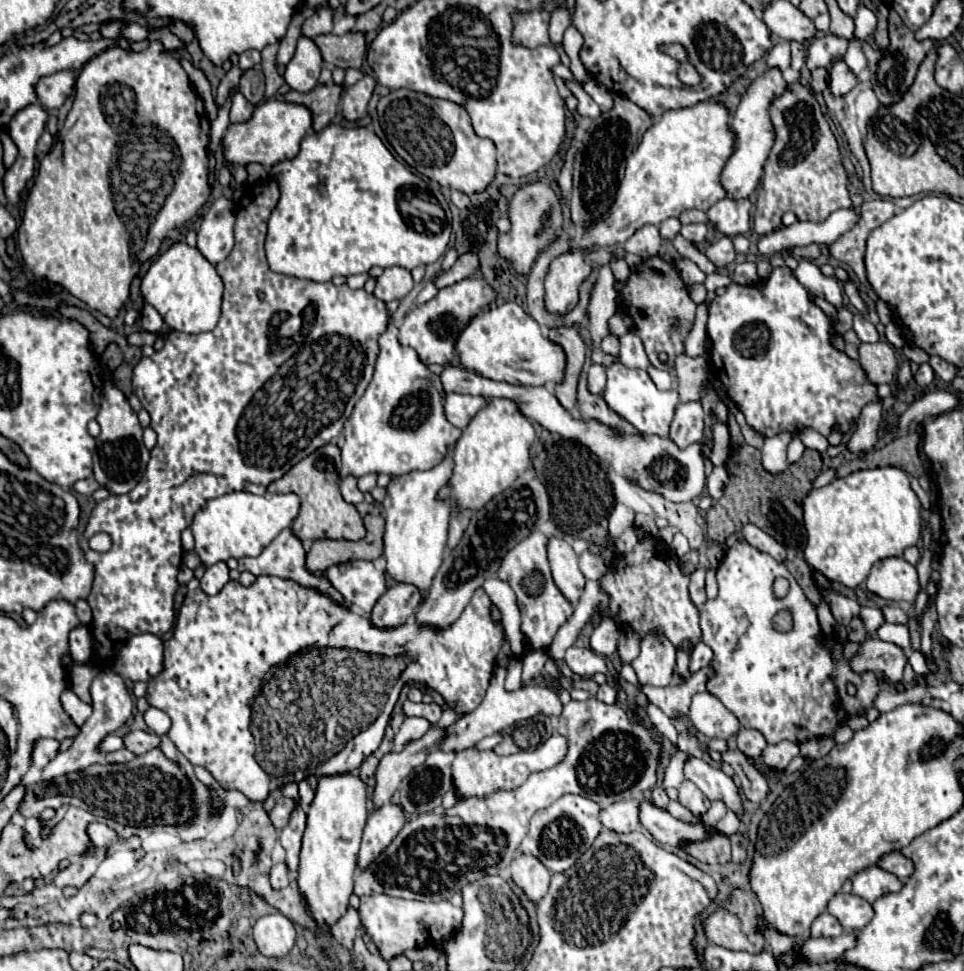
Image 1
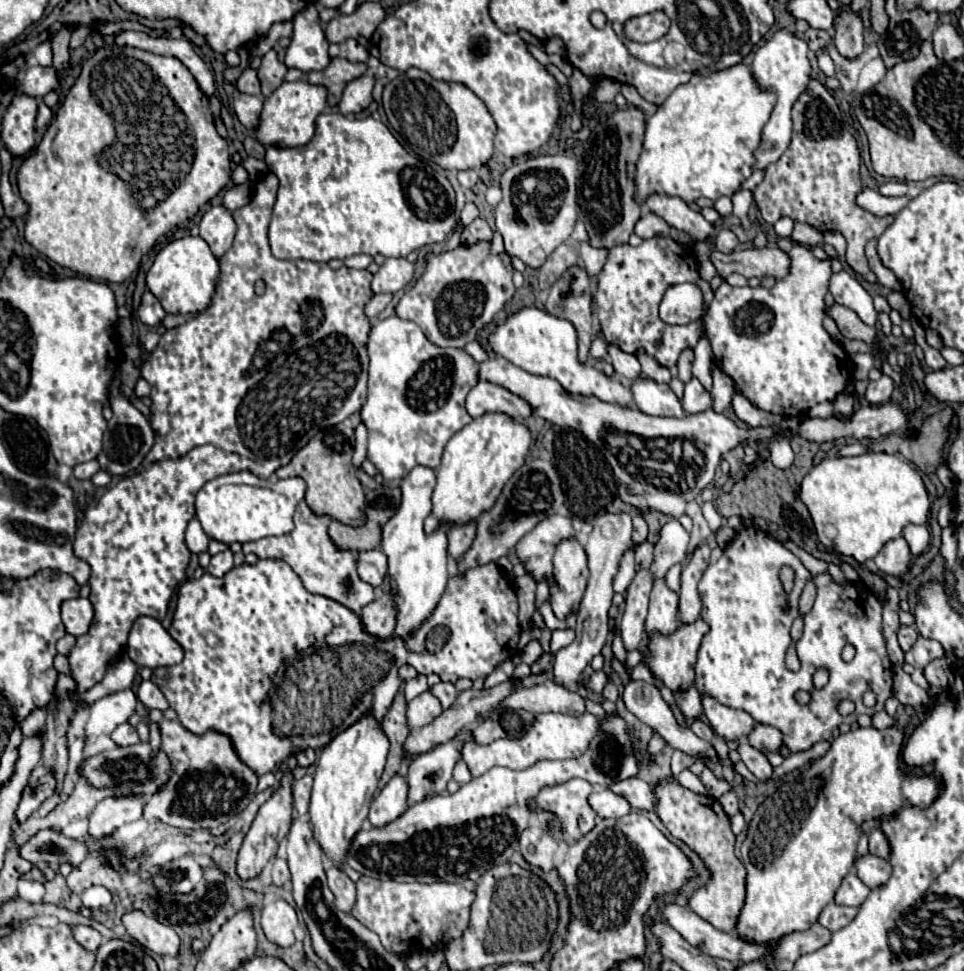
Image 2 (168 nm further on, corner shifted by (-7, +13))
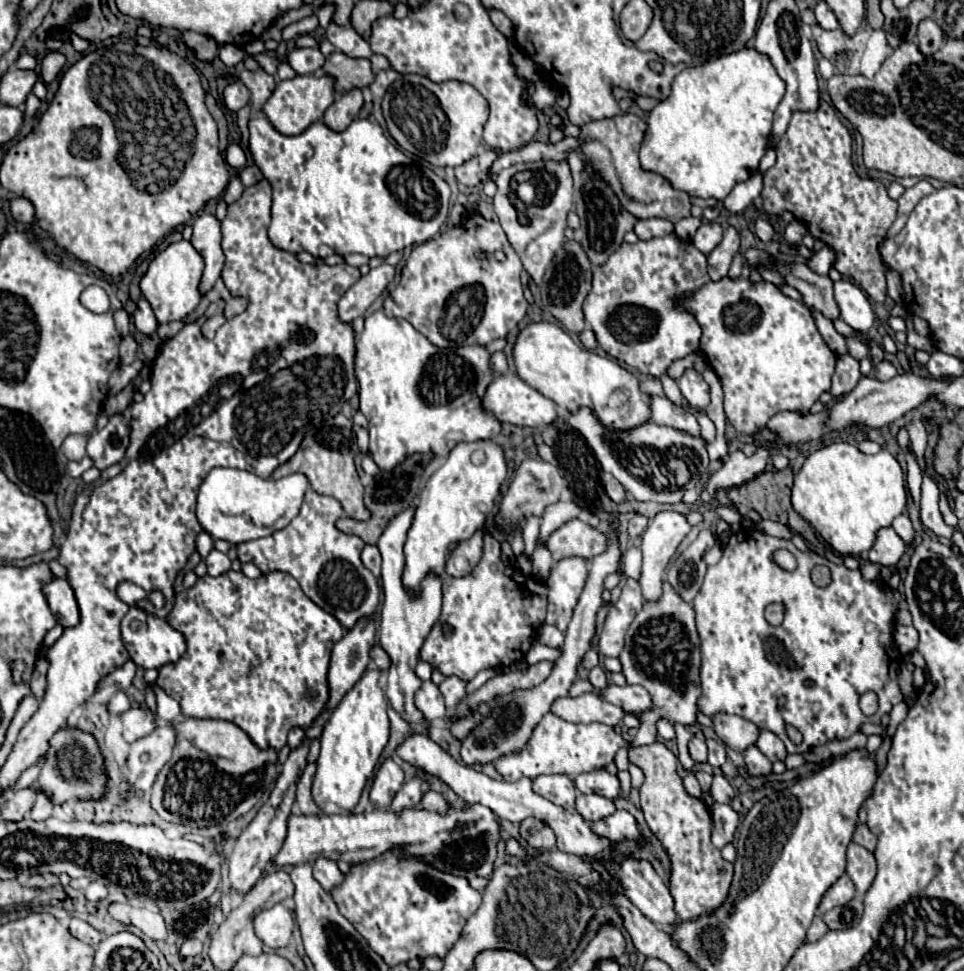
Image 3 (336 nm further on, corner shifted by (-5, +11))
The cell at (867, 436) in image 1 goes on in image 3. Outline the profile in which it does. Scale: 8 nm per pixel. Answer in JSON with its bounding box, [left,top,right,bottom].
[873,360,897,382]

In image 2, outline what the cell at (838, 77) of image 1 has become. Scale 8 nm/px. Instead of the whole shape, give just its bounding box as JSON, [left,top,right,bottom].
[835,4,863,58]

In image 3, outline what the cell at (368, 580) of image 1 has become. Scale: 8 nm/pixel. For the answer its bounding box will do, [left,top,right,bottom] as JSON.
[361,546,381,578]

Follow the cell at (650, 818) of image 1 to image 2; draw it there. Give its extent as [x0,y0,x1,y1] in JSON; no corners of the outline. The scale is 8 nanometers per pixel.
[609,778,655,810]

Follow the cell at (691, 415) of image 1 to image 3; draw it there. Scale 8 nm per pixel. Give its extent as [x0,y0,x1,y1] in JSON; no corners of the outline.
[679,370,709,408]

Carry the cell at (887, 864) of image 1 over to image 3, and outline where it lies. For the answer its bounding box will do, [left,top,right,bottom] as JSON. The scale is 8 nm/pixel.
[853,824,877,852]

